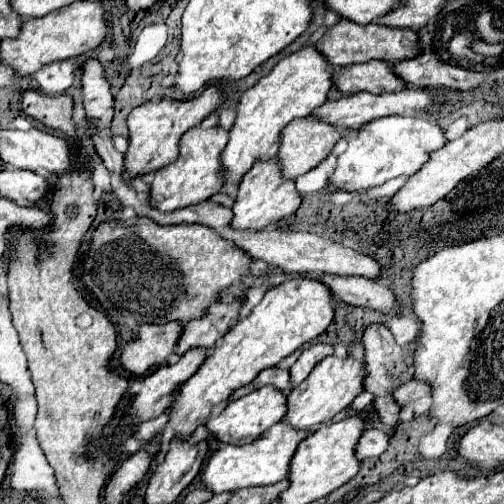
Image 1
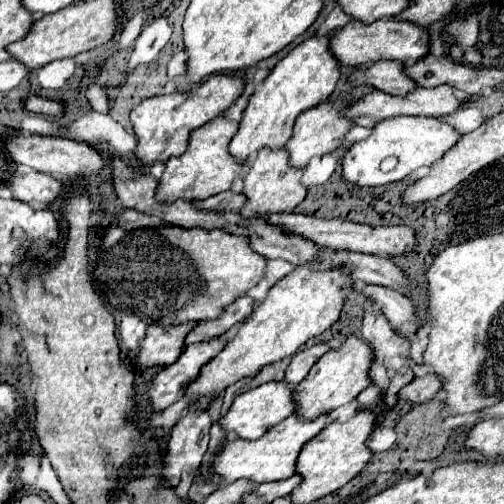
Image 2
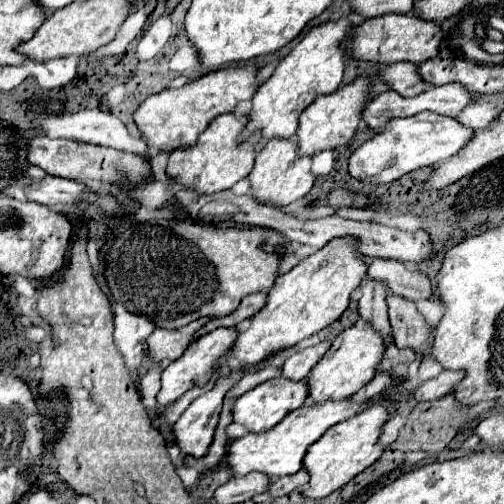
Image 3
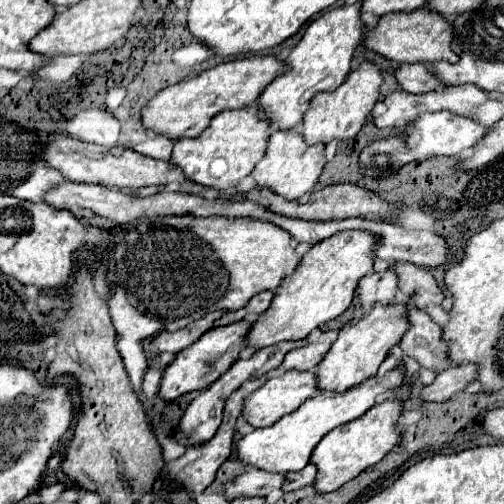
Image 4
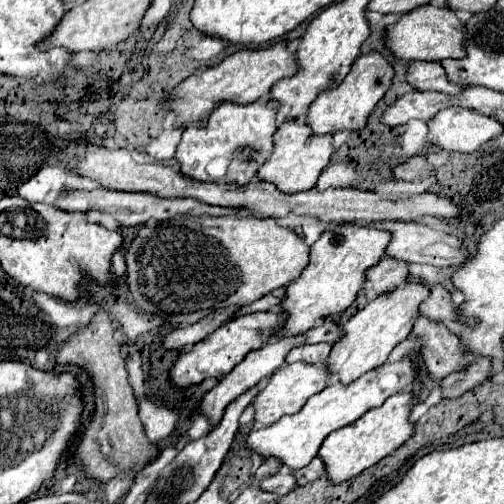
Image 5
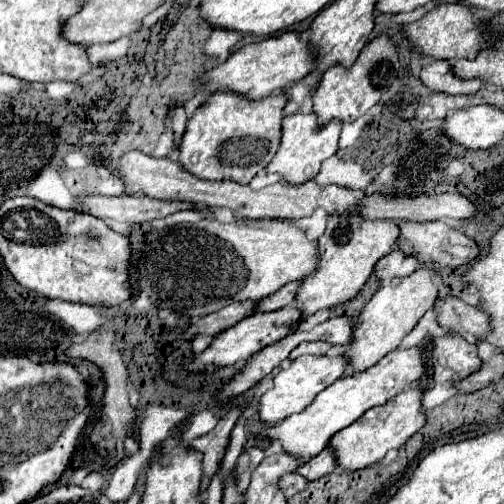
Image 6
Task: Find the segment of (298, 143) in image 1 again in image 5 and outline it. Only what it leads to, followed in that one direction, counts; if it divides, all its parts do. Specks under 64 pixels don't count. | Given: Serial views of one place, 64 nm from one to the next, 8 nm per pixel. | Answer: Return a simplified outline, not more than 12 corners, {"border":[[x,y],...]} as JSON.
{"border":[[376,50],[322,90],[306,116],[314,134],[360,130],[394,66]]}

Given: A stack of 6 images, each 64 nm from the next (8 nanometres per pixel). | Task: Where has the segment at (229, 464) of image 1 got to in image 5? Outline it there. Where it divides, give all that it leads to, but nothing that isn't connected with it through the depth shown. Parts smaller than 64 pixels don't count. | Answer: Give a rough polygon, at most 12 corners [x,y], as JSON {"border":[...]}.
{"border":[[410,356],[356,384],[330,384],[292,416],[248,434],[256,454],[298,470],[326,436],[416,378]]}

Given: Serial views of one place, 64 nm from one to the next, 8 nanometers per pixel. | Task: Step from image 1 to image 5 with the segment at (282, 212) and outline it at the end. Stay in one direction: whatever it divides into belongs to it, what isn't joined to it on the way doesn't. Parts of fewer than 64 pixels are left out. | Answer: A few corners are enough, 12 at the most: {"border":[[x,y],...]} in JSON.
{"border":[[300,118],[274,134],[260,180],[282,192],[316,184],[334,152]]}

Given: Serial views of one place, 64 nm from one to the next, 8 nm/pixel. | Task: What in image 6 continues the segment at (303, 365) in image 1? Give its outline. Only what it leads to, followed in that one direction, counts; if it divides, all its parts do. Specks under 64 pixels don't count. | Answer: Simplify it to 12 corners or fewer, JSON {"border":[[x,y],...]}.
{"border":[[304,342],[290,352],[290,360],[304,354],[326,354],[328,342]]}

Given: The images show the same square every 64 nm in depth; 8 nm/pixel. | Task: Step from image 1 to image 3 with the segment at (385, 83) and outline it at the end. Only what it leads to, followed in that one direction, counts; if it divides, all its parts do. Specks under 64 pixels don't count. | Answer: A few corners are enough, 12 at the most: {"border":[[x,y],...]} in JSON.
{"border":[[396,62],[382,78],[402,96],[416,96],[432,88],[420,80],[418,66]]}

